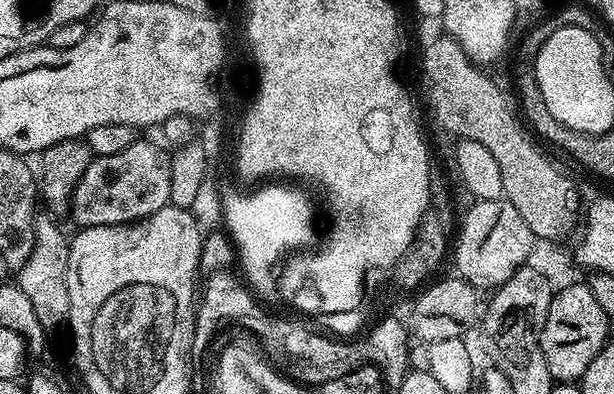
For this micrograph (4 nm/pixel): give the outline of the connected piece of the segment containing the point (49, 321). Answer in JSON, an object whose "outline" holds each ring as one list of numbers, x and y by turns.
{"outline":[[47,211,37,212,34,223,34,251,30,251,30,259,18,271,18,284,30,299,30,304,38,315,38,323,42,323,45,331,65,328,70,311,70,291,66,291,66,271,68,270,69,238,64,238,55,216]]}

